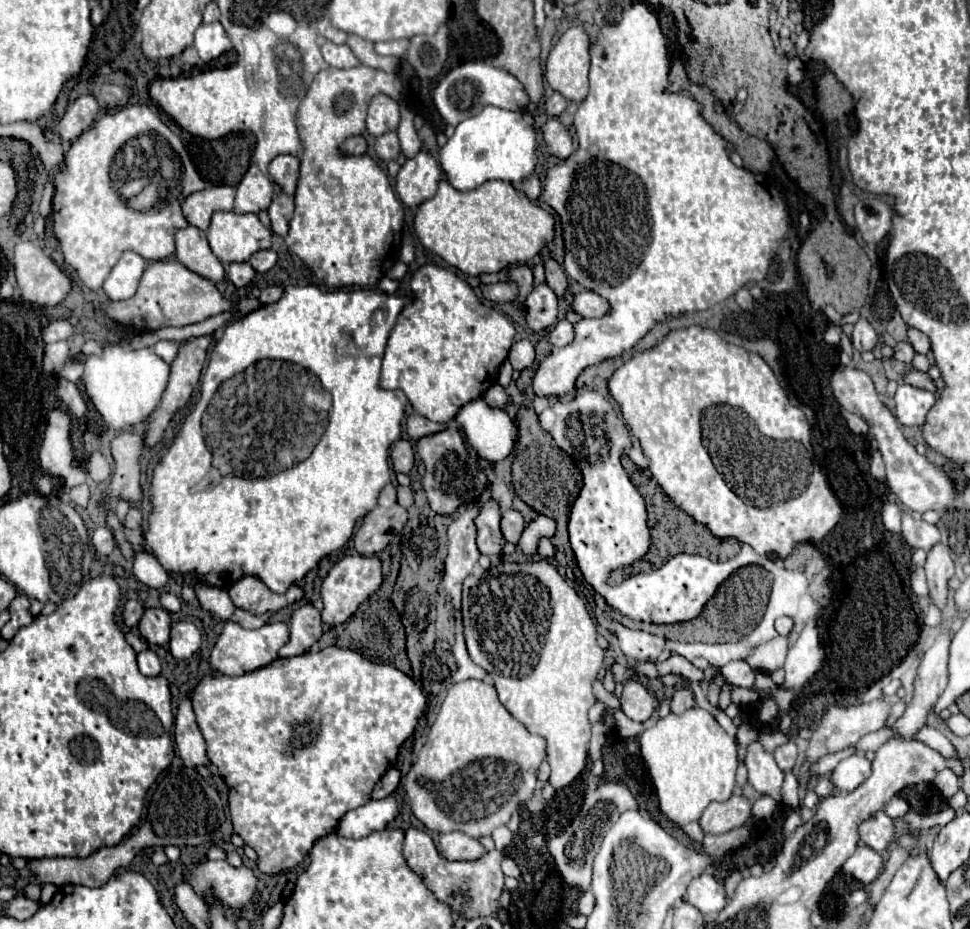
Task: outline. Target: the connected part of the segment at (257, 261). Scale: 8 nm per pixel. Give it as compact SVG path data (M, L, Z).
M258 250L258 252L250 258L250 266L254 266L256 272L264 274L264 272L268 272L268 270L276 264L276 260L278 260L276 252L272 252L272 250Z

